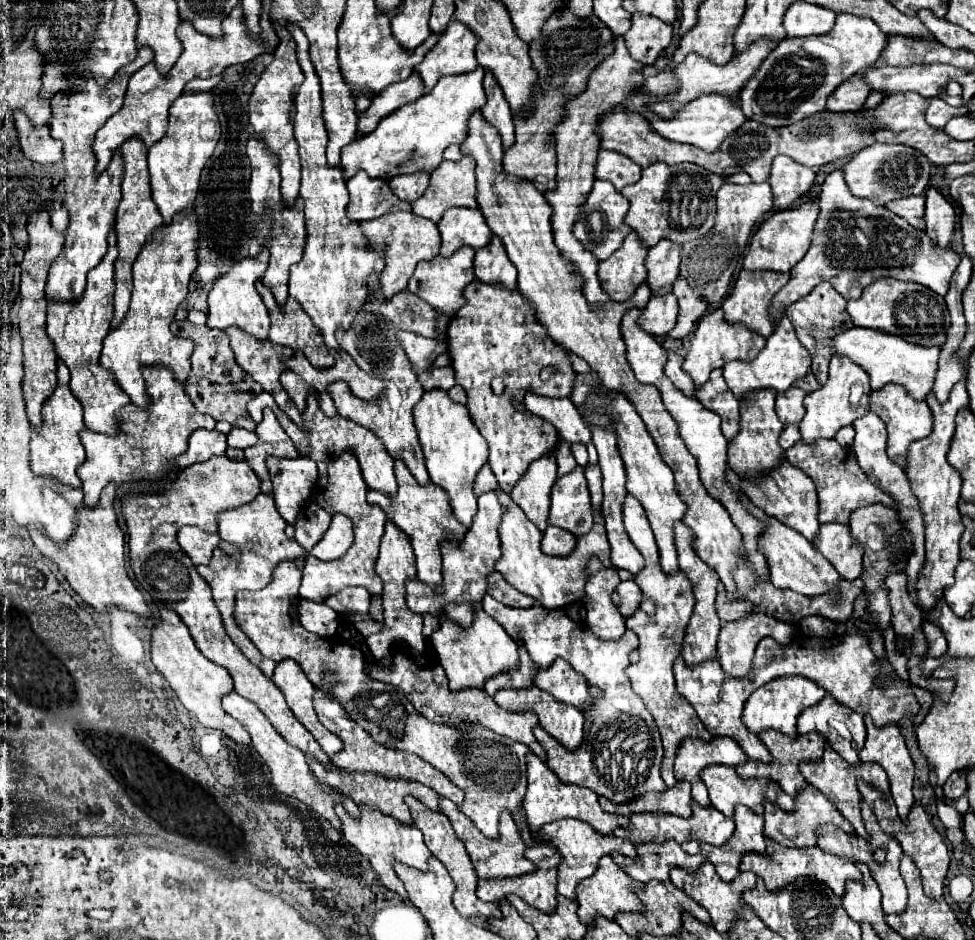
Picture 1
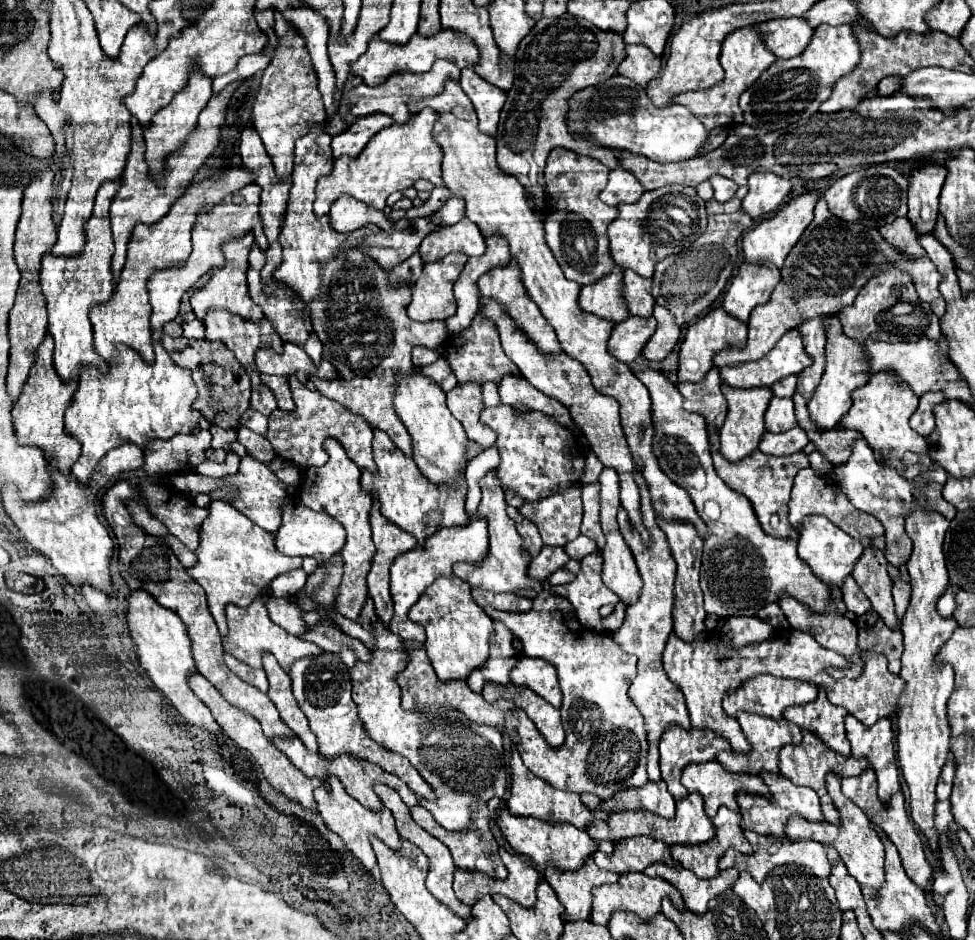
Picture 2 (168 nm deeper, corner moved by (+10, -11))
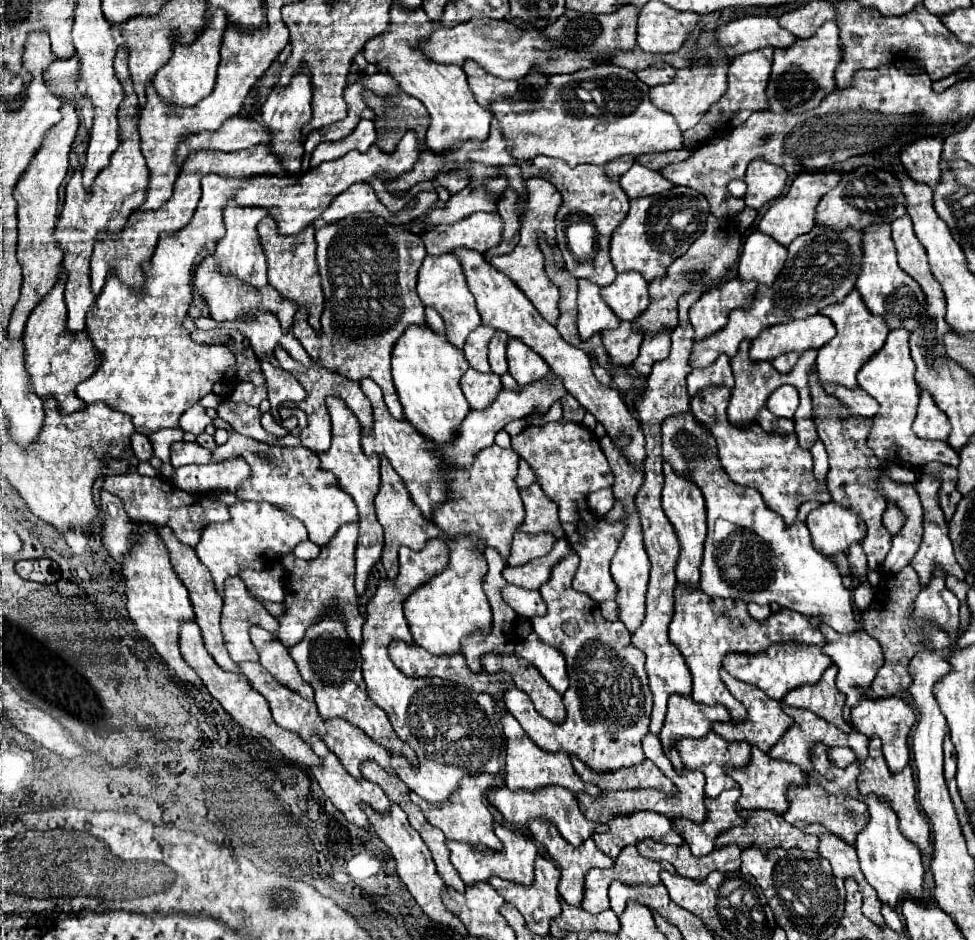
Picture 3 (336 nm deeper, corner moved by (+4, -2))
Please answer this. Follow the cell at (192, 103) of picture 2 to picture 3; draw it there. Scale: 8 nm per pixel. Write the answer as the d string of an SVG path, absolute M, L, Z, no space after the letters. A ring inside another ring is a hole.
M217 13L217 17L213 17L213 25L205 29L205 33L195 43L191 45L177 43L173 47L173 57L169 59L169 65L165 65L165 69L161 69L161 73L157 73L157 77L153 79L153 87L165 103L173 107L195 107L201 99L205 99L213 91L217 67L221 63L219 49L225 29L227 29L225 15Z

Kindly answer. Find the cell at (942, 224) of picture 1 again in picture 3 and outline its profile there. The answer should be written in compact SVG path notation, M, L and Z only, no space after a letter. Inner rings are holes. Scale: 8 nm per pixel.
M919 139L913 145L907 145L901 151L901 163L905 167L905 173L921 183L935 189L941 181L941 139Z

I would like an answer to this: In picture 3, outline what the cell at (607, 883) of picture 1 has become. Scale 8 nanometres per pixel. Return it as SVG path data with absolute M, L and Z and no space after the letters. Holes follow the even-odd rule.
M531 821L531 823L529 823L529 831L531 831L531 835L547 849L547 853L551 855L551 859L559 865L559 869L561 869L559 895L563 897L565 903L569 903L569 905L573 905L573 907L579 907L579 905L583 903L583 895L585 895L585 875L587 875L587 871L593 869L593 867L609 869L609 867L615 863L611 857L607 857L605 853L601 853L601 851L595 847L593 839L589 839L589 841L585 841L581 847L573 849L549 823Z

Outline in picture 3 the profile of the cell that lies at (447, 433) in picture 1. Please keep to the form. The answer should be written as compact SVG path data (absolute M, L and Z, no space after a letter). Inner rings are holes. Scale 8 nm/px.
M427 325L413 327L401 335L397 345L393 347L393 383L399 393L399 401L403 405L405 419L421 433L437 445L451 443L457 435L459 425L465 421L469 403L465 401L459 379L469 367L461 349L453 347L445 337L433 333Z

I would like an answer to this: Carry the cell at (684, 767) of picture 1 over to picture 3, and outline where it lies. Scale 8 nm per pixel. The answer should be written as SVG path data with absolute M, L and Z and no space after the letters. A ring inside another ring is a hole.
M691 697L669 699L667 717L659 733L659 739L665 749L665 755L669 757L677 773L683 773L683 761L679 759L675 743L683 737L693 737L693 739L705 737L713 729L713 723L717 721L721 723L731 721L723 705L713 705L713 707L701 705L701 703L691 701Z

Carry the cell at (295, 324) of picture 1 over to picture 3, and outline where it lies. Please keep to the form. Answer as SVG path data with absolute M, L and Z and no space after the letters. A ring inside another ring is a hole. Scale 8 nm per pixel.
M265 217L259 227L259 239L263 253L267 257L267 281L269 285L281 293L281 297L297 303L297 307L305 307L309 311L309 325L321 333L319 317L323 313L323 297L321 297L321 279L317 277L317 263L315 263L315 239L313 233L315 229L309 225L305 231L297 235L283 237L277 233L277 225L271 217Z

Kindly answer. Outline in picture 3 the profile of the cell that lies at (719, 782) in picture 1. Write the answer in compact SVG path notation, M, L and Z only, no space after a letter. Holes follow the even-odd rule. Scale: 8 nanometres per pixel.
M709 733L709 737L703 737L701 741L687 737L687 739L677 741L675 747L677 747L677 751L679 751L687 769L701 771L705 775L705 779L707 779L705 795L707 797L717 797L721 791L737 787L737 783L725 773L725 769L727 767L745 769L749 765L749 759L751 759L751 745L729 745L727 741L721 741L721 737L717 737L717 733Z

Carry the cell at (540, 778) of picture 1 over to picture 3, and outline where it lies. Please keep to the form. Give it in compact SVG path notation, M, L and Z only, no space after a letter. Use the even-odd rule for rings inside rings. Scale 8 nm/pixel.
M505 713L503 719L503 733L505 733L505 739L507 739L507 755L505 755L505 783L509 789L513 791L537 791L537 789L543 789L543 787L551 787L551 785L559 785L563 789L569 789L573 795L579 795L579 793L589 793L593 797L599 797L601 791L595 787L595 785L585 785L581 781L581 777L577 777L573 765L571 765L571 759L565 755L565 753L545 753L541 749L537 749L537 745L533 741L529 741L529 737L525 735L525 731L521 729L521 725L509 715Z

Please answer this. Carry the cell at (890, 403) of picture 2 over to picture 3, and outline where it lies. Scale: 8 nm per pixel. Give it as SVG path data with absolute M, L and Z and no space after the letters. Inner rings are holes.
M895 329L889 333L881 353L877 353L877 357L873 357L873 361L869 361L869 365L863 365L857 373L857 383L879 403L879 413L873 417L873 425L867 437L867 447L875 453L879 461L909 463L915 467L921 467L931 461L939 461L953 467L959 465L957 451L949 449L945 441L921 439L911 429L921 391L915 381L915 363L909 353L909 333L905 329Z

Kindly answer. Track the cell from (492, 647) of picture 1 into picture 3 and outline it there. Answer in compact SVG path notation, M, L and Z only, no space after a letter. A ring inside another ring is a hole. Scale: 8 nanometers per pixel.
M443 537L451 549L449 565L443 573L435 575L433 581L413 591L405 599L405 617L409 621L413 639L417 645L427 649L433 655L457 655L461 653L461 639L471 637L475 633L489 633L491 629L491 607L481 589L481 577L485 573L485 559L473 557L473 539L465 541L449 541Z

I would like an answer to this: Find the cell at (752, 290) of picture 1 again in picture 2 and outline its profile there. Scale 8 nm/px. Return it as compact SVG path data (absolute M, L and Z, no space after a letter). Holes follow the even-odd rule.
M743 262L725 292L723 308L731 316L747 322L751 310L771 298L779 280L779 268L769 262L759 262L759 266L755 266L755 262Z

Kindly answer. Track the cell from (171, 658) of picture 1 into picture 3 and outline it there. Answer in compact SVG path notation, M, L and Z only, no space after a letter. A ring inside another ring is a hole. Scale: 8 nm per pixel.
M141 523L137 529L139 539L133 545L129 557L125 559L123 575L125 575L125 585L127 585L127 611L131 621L135 623L137 631L155 647L155 651L161 655L161 659L169 665L171 671L177 673L179 679L189 681L197 689L203 689L203 681L193 673L193 669L187 667L179 653L179 627L183 623L195 621L193 605L189 601L185 585L179 581L175 575L167 549L163 541L157 537L155 527Z

